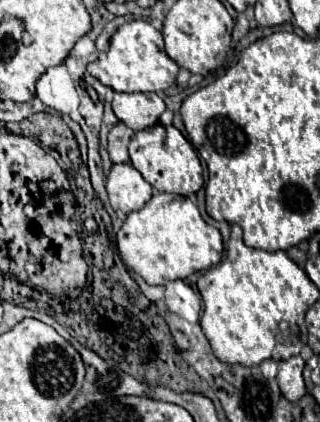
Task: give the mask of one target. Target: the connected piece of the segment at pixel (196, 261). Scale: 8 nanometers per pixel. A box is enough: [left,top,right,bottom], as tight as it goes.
[117,192,223,284]

